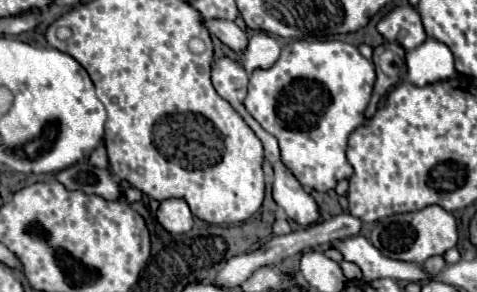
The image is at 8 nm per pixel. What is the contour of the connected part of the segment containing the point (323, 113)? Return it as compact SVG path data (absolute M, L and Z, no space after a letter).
M293 40L283 46L279 60L269 70L253 70L249 76L245 108L269 134L277 138L277 142L281 142L281 162L293 172L301 186L317 192L329 192L339 180L353 174L353 168L345 156L347 138L365 120L365 108L369 104L373 84L373 62L363 58L355 46L341 40Z

